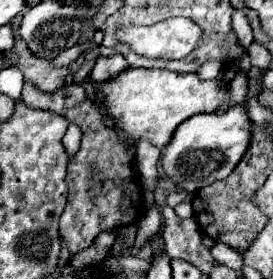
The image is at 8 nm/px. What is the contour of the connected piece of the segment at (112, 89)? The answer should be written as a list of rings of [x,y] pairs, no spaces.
[[[128,69],[118,79],[102,85],[104,111],[116,121],[116,127],[134,139],[148,139],[164,149],[180,123],[196,113],[212,113],[222,103],[230,101],[230,89],[226,83],[212,79],[200,81],[196,75],[184,75],[158,69]]]

